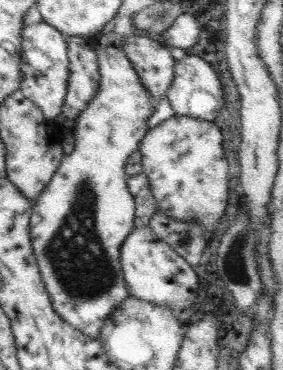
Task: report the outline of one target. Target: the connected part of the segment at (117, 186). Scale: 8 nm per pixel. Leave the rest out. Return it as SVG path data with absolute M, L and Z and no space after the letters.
M115 31L95 39L100 73L98 91L88 107L84 107L75 119L72 127L74 150L70 154L63 154L56 173L35 199L33 214L29 219L31 246L54 311L74 329L96 340L99 340L106 318L129 296L120 254L122 243L135 228L135 201L128 189L125 165L128 157L140 148L142 139L150 131L146 123L152 117L156 103L122 51L124 43L126 37Z

